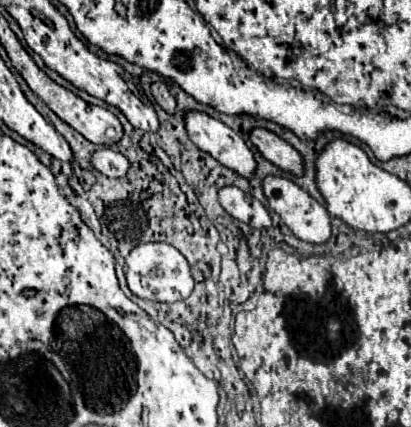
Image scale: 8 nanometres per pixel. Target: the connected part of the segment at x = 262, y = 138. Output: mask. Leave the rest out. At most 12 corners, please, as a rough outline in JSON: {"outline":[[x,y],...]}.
{"outline":[[266,128],[248,132],[274,166],[302,176],[300,154]]}

